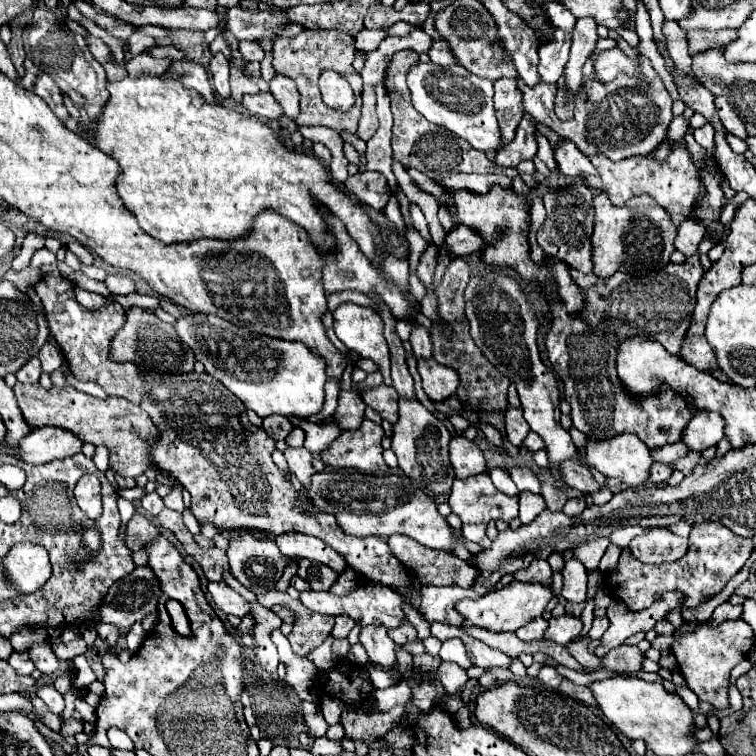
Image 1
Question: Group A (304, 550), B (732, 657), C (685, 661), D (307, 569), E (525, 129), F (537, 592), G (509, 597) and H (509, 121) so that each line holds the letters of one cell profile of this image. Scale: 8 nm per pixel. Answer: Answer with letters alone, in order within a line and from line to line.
A
B C
D
E
F G
H

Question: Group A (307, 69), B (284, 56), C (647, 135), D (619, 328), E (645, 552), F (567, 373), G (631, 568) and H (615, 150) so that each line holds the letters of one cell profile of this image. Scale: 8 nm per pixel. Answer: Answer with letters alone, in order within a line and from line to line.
A B
C H
D F
E
G

